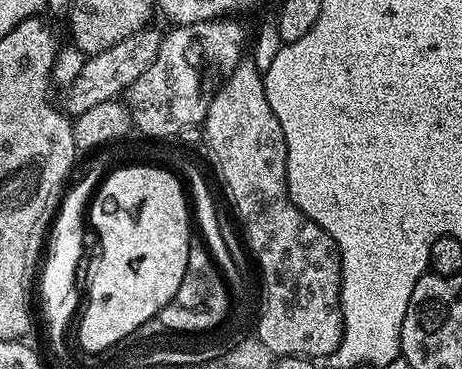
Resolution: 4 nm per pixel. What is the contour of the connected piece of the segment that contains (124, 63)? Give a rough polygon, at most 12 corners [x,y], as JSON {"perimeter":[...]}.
{"perimeter":[[149,25],[85,60],[67,88],[71,116],[116,99],[164,36]]}

